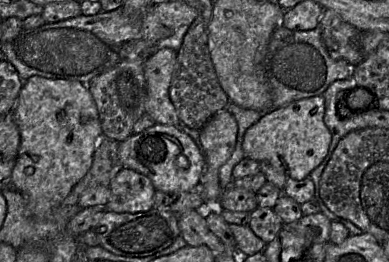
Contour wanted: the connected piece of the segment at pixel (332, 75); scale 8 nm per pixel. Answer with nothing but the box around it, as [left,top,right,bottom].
[261,25,354,111]

